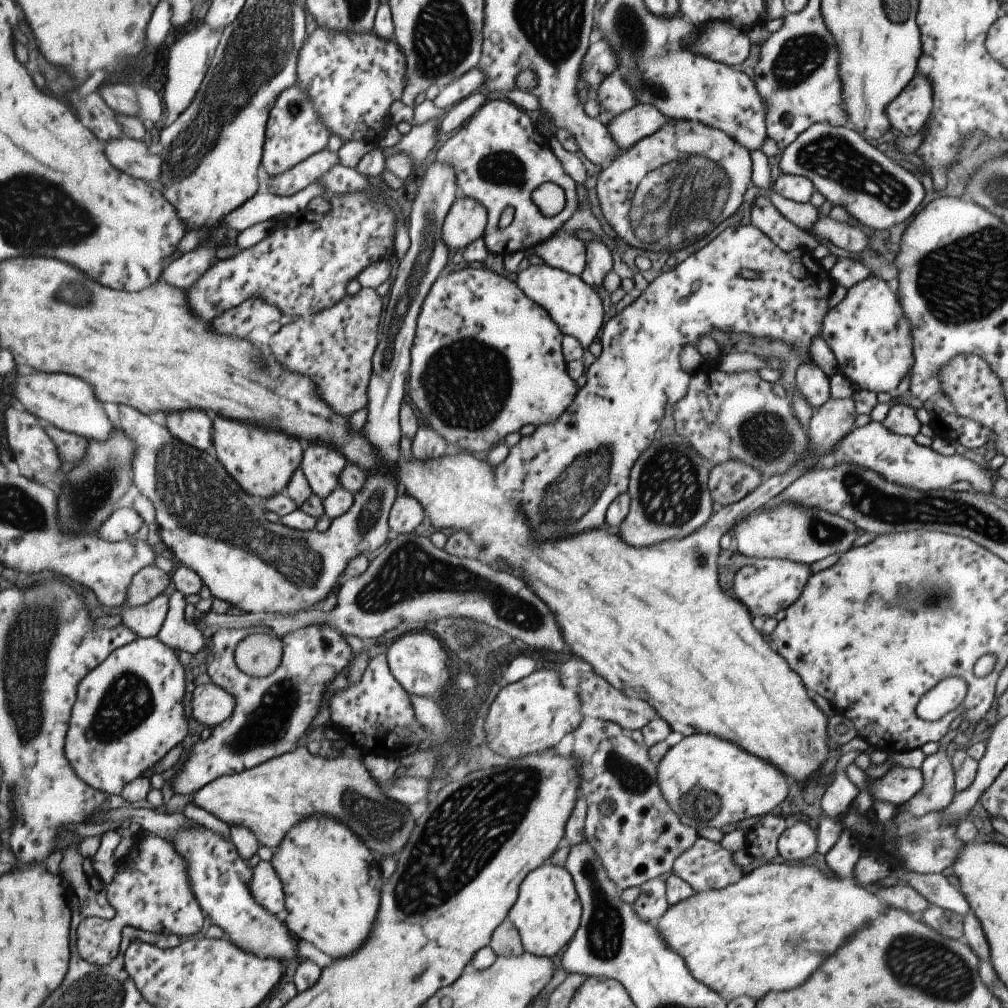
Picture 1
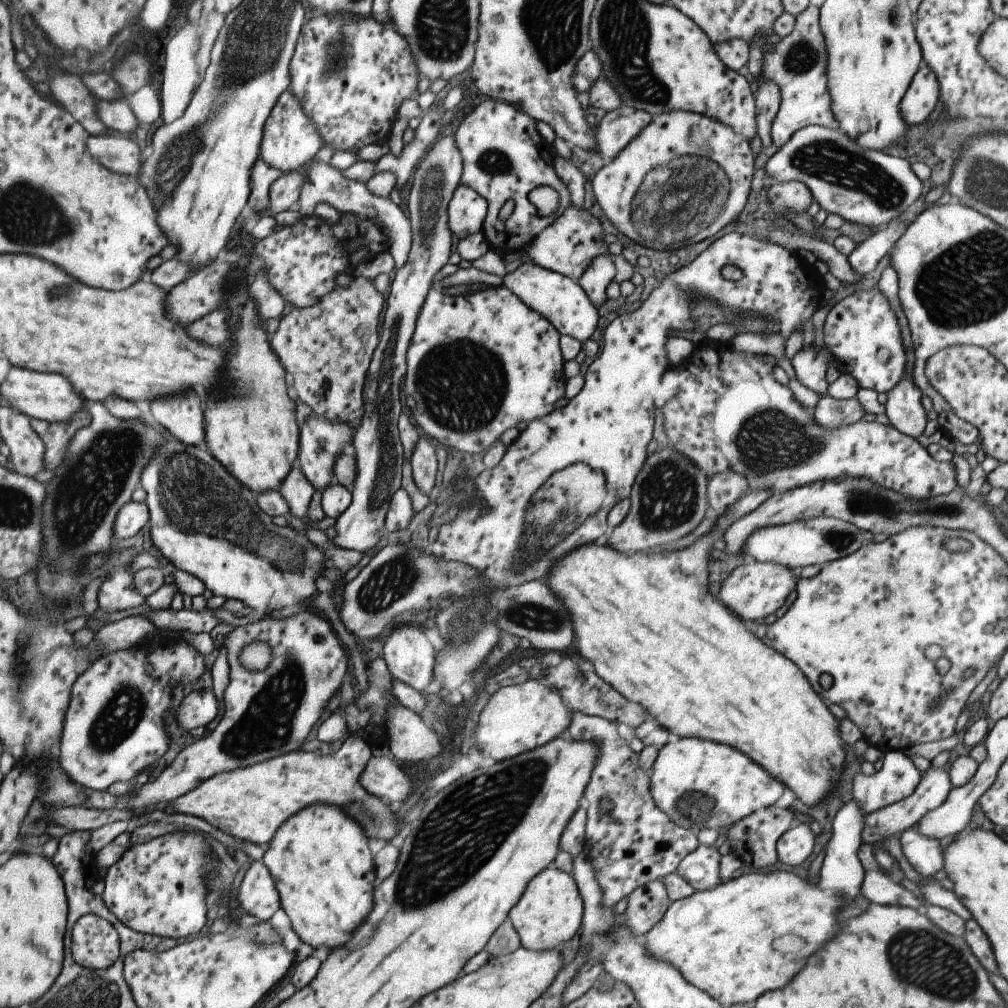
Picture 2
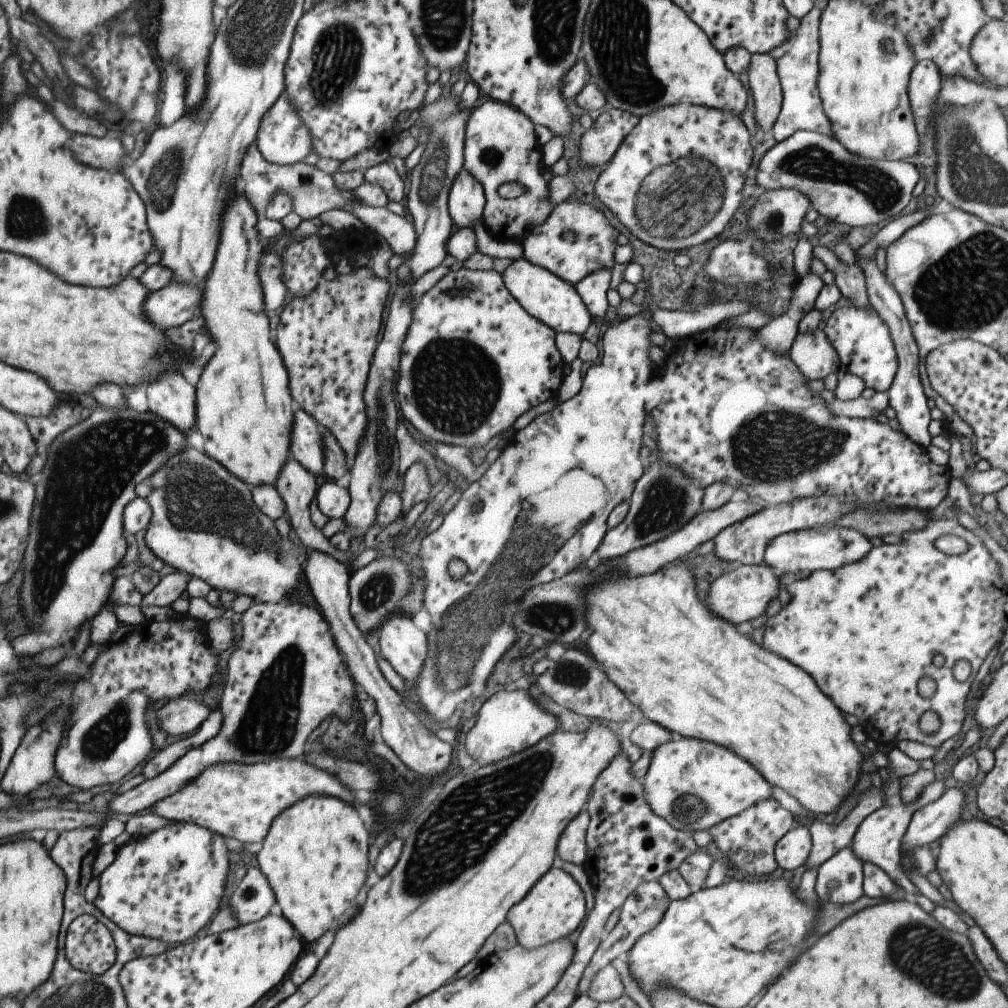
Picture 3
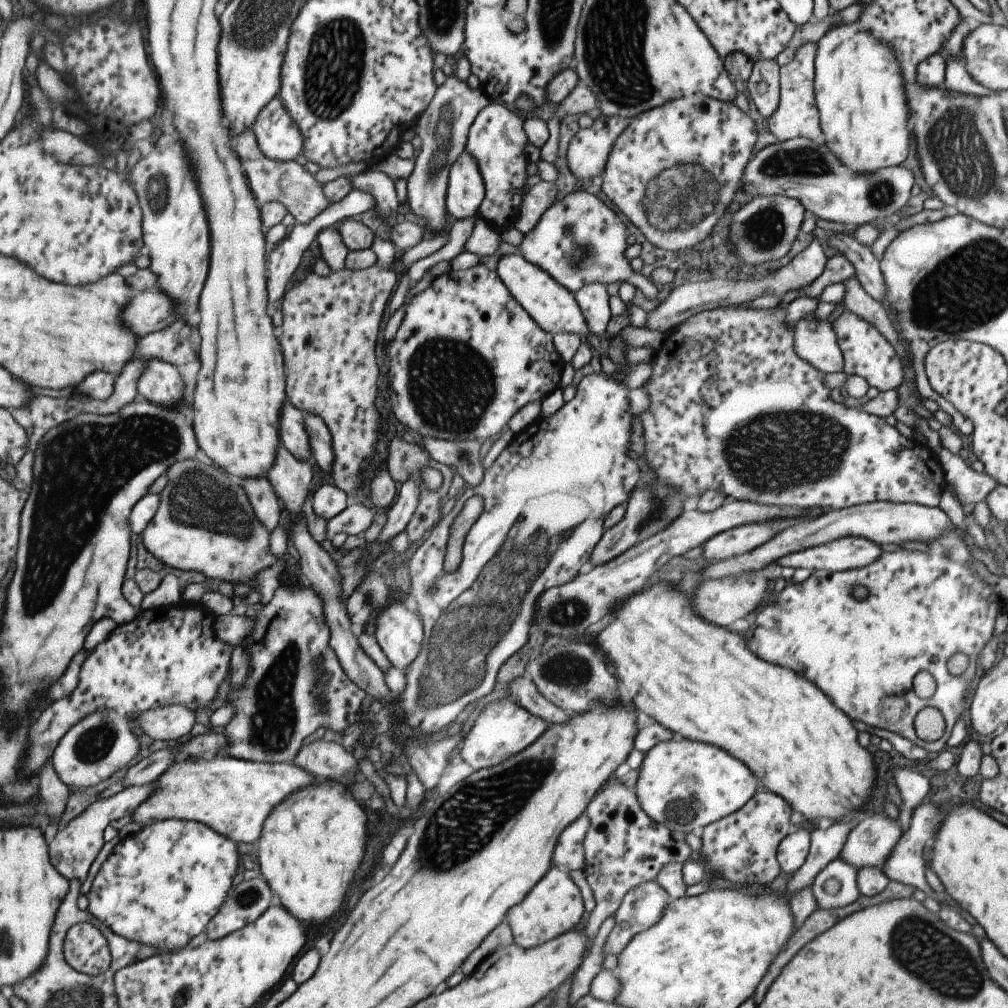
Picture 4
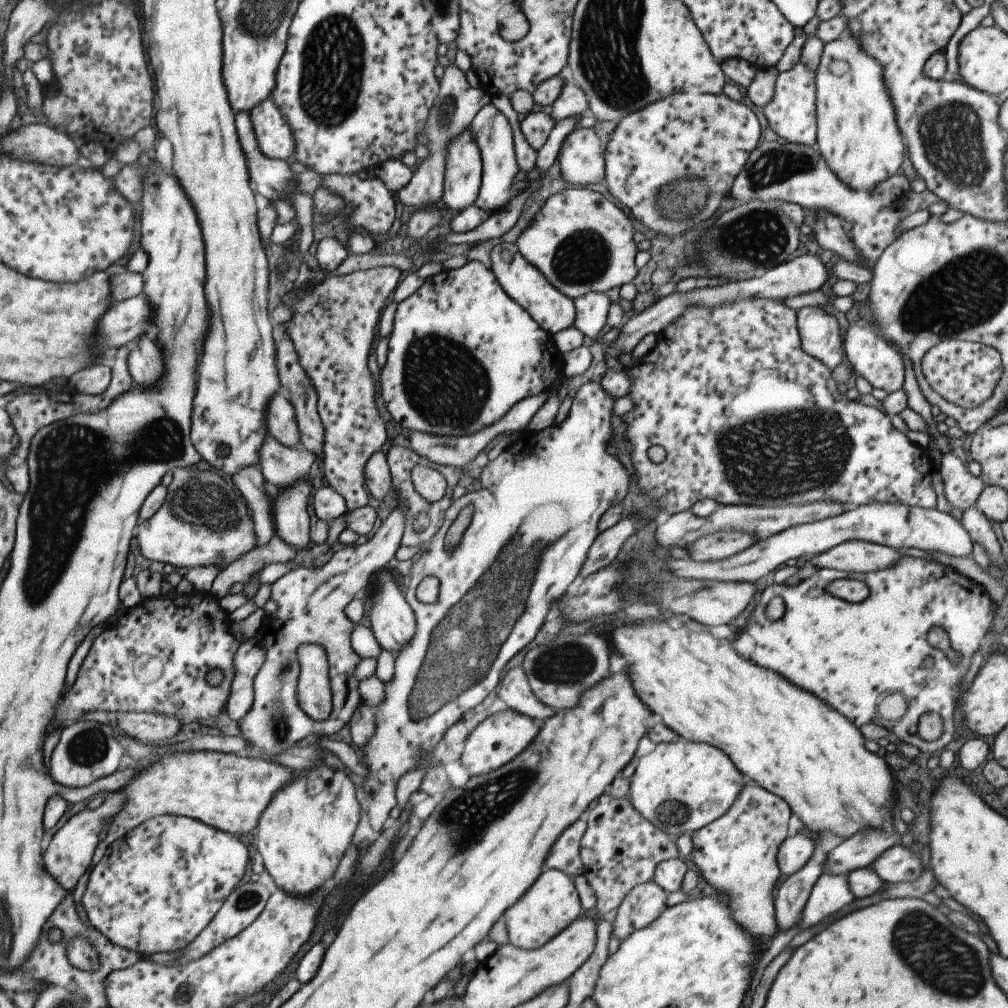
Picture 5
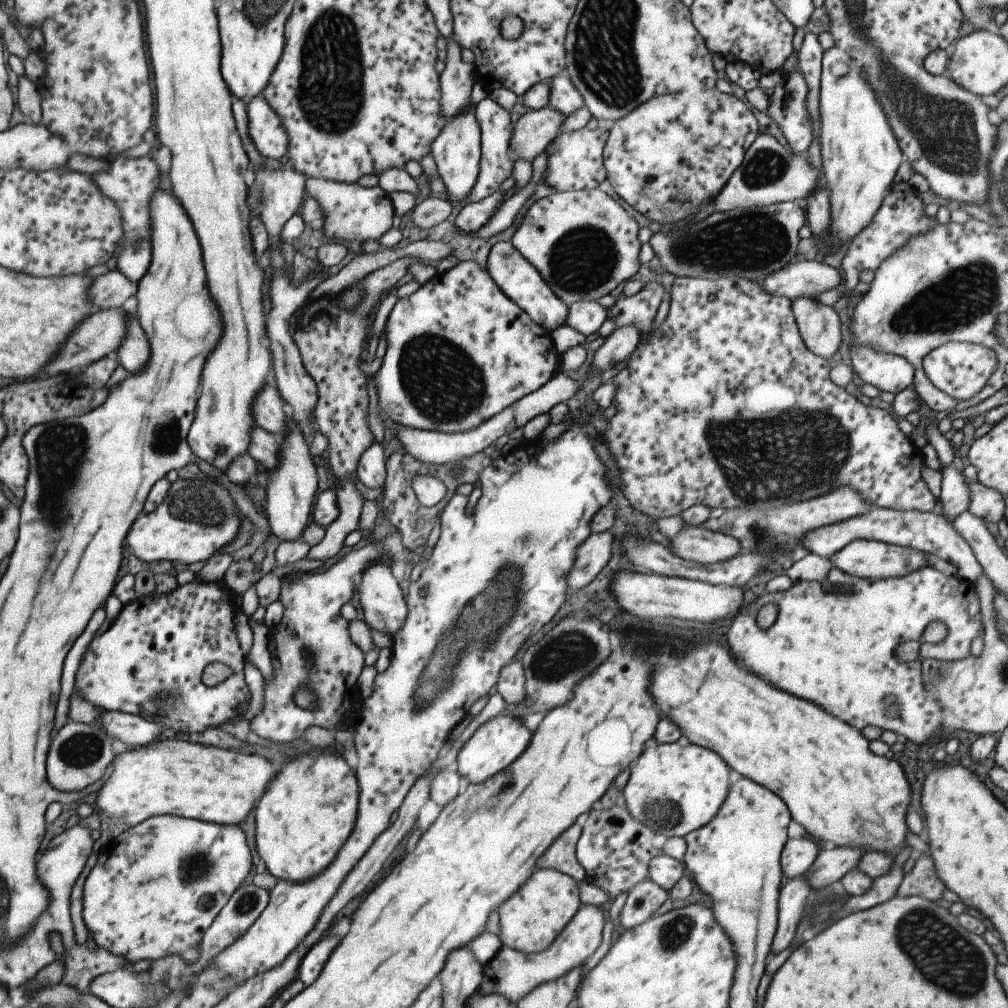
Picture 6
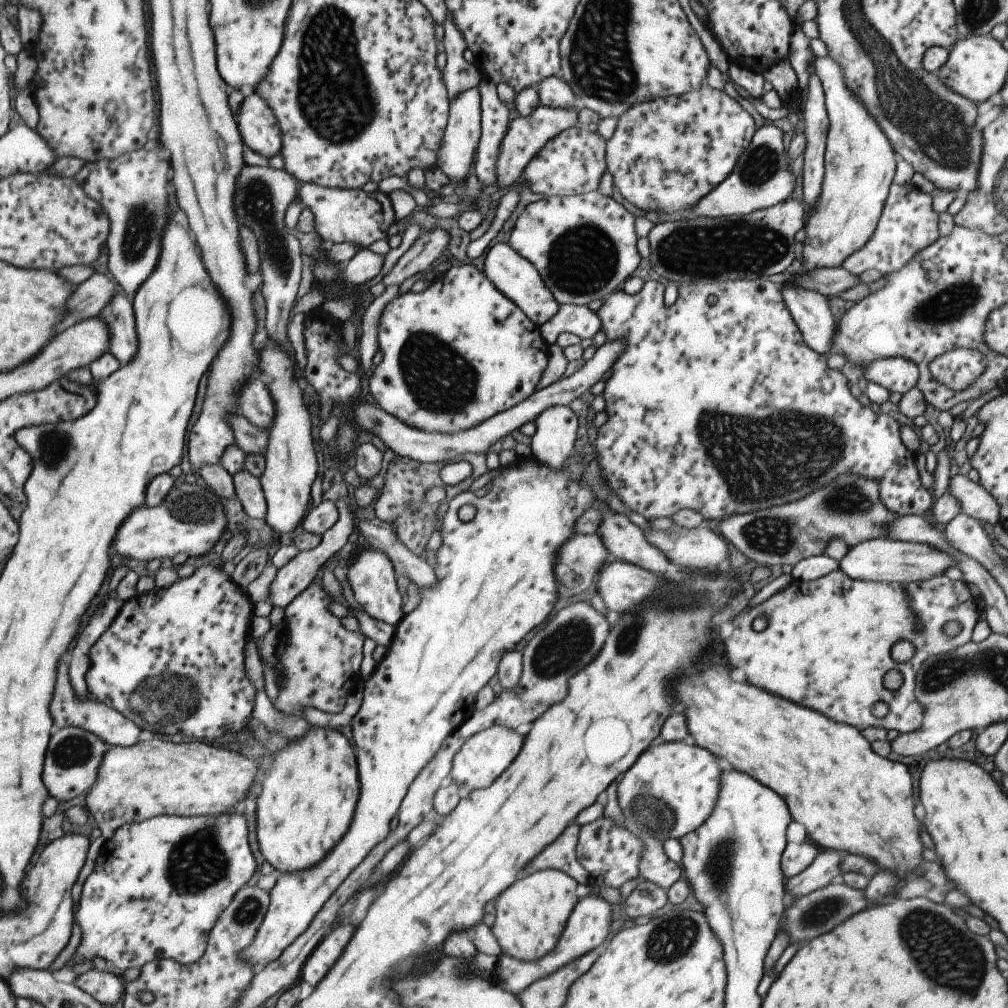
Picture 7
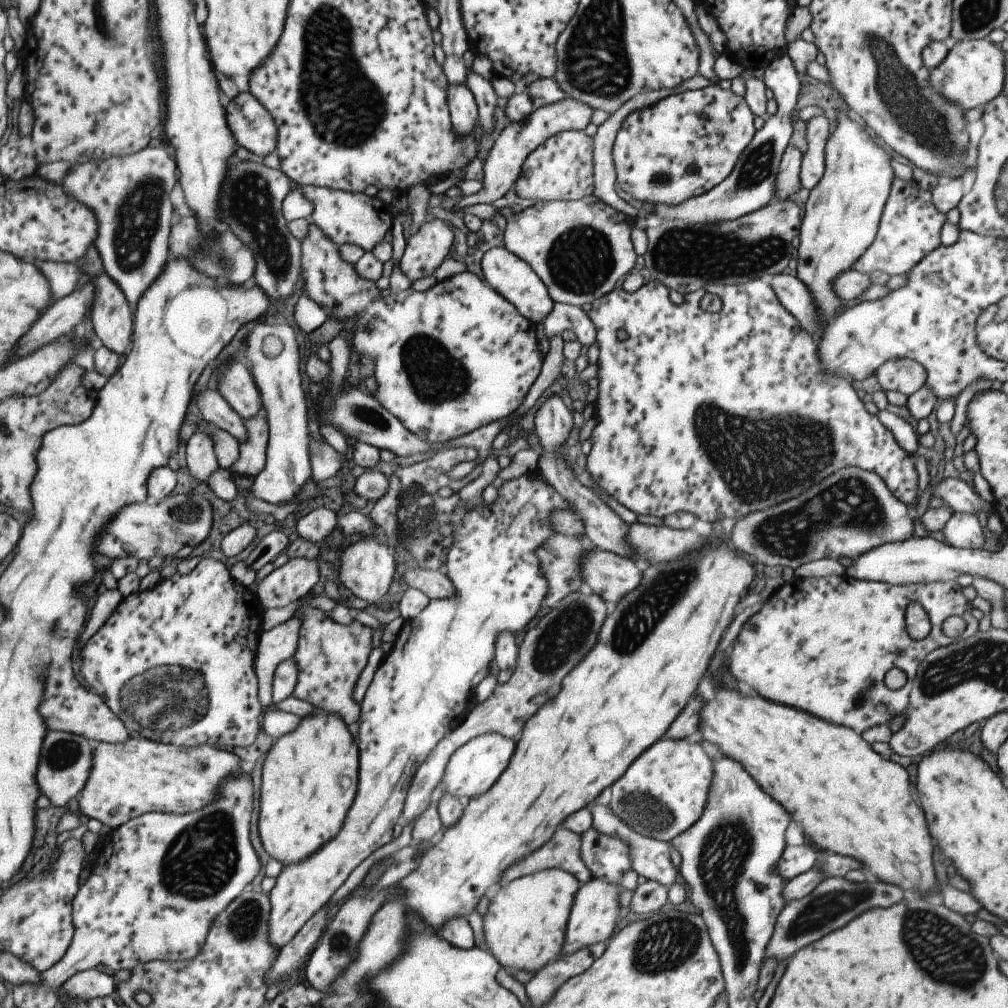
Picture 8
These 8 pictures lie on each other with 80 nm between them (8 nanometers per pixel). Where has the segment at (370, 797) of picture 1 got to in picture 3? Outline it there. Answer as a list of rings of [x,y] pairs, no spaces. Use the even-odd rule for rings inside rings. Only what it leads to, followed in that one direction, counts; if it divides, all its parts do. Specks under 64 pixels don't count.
[[[277,759],[253,764],[215,763],[188,780],[180,790],[156,800],[149,810],[151,814],[157,814],[165,820],[197,824],[224,837],[226,841],[238,844],[262,842],[275,816],[307,795],[325,792],[327,796],[343,796],[343,800],[349,800],[351,794],[347,788],[341,788],[341,784],[329,776],[299,760]]]

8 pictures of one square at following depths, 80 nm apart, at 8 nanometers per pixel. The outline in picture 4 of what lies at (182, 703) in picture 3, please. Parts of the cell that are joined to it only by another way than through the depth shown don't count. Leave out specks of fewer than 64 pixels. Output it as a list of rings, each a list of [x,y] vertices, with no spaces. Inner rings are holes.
[[[181,705],[151,709],[136,717],[137,726],[148,738],[161,742],[169,739],[173,741],[191,730],[195,722],[194,711]]]

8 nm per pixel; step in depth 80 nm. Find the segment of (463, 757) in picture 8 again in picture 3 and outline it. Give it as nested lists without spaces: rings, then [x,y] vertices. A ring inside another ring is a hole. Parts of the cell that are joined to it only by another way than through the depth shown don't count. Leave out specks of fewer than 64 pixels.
[[[502,689],[482,703],[477,717],[472,719],[468,727],[463,728],[461,738],[471,758],[469,761],[477,762],[482,767],[533,746],[557,728],[556,718],[536,705],[527,690]]]

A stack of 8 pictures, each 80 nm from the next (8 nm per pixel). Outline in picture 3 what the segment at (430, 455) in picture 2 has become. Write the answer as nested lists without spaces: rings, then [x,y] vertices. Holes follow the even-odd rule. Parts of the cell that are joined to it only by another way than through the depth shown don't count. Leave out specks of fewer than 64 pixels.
[[[421,463],[412,464],[405,472],[403,477],[402,490],[399,493],[401,510],[400,516],[403,519],[407,510],[417,504],[417,502],[423,502],[427,500],[429,496],[429,490],[431,489],[428,483],[424,465]]]

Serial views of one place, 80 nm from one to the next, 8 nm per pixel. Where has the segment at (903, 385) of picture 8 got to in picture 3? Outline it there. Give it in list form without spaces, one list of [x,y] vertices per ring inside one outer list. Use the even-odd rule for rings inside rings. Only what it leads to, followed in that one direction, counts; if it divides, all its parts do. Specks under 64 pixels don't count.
[[[870,304],[865,309],[851,305],[837,308],[822,331],[839,357],[839,371],[858,376],[866,387],[874,391],[888,390],[898,367],[897,353],[885,323]]]

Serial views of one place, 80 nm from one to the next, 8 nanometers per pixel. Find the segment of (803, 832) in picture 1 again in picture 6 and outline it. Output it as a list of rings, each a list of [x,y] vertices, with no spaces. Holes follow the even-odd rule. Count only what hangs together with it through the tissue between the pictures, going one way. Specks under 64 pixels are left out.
[[[787,838],[780,854],[780,869],[787,879],[801,876],[815,860],[817,846],[809,838]]]

